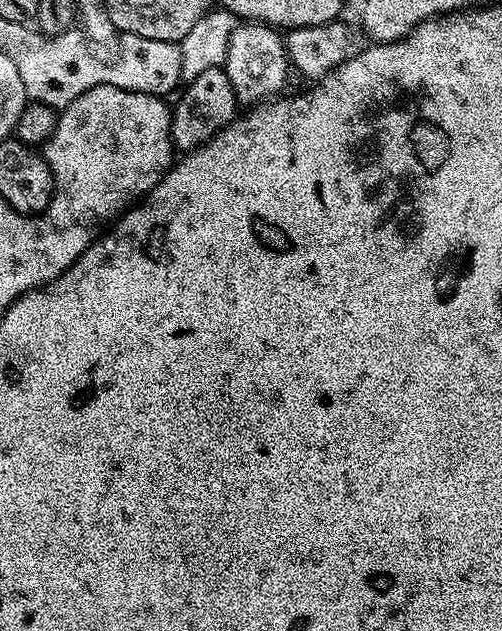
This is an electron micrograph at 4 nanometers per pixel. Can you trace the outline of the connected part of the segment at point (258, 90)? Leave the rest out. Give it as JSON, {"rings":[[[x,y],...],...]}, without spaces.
{"rings":[[[243,21],[228,36],[228,52],[224,69],[228,80],[232,80],[232,88],[236,100],[246,108],[253,108],[267,100],[273,100],[283,93],[286,86],[286,73],[292,67],[286,56],[286,44],[283,35],[273,26],[264,22]]]}

